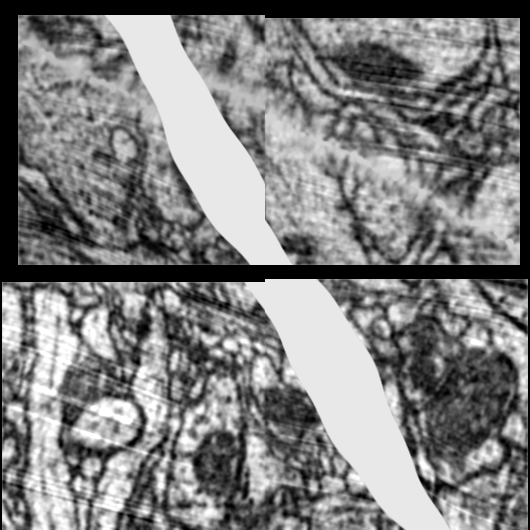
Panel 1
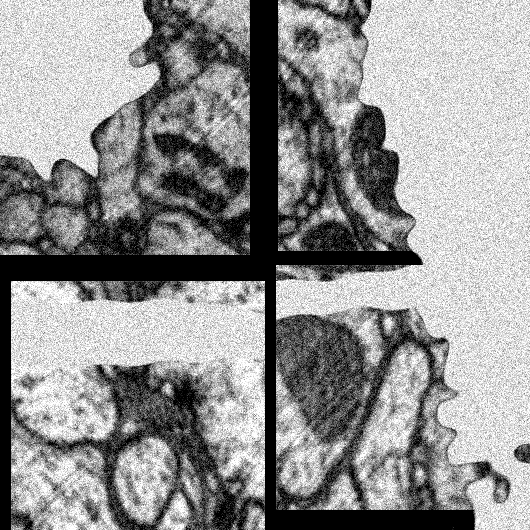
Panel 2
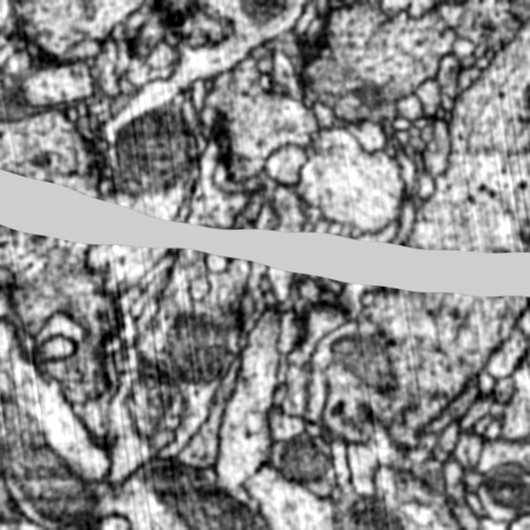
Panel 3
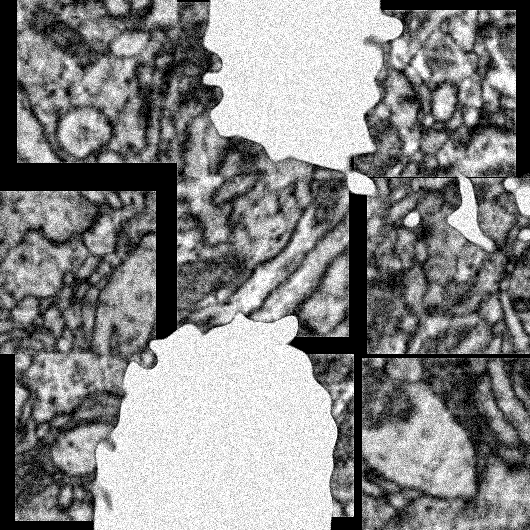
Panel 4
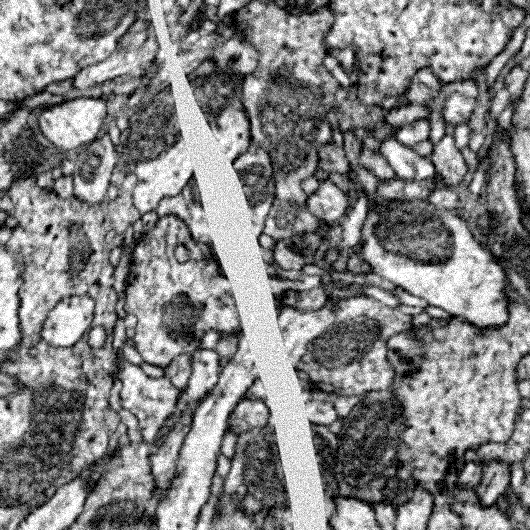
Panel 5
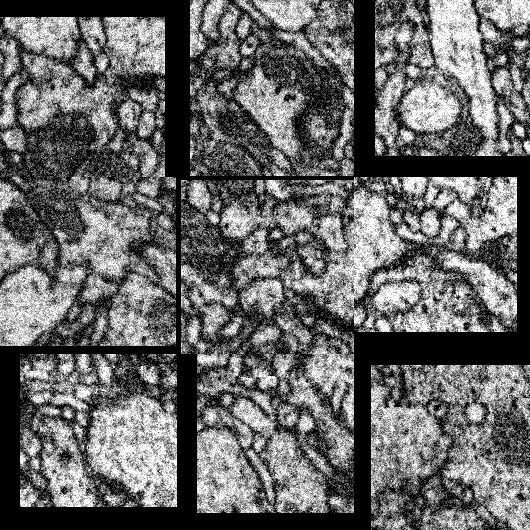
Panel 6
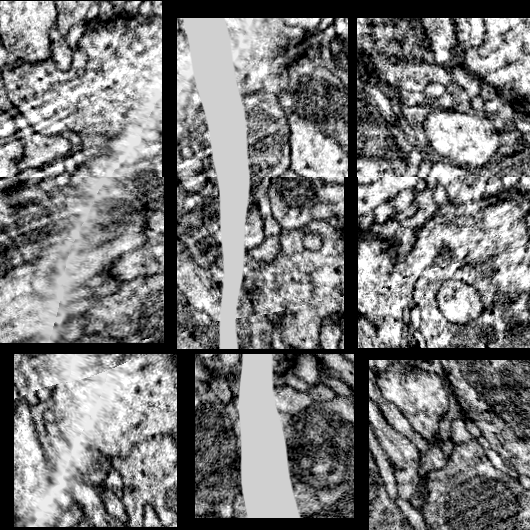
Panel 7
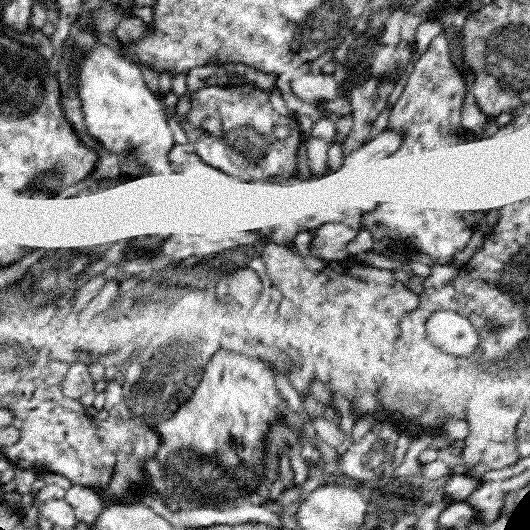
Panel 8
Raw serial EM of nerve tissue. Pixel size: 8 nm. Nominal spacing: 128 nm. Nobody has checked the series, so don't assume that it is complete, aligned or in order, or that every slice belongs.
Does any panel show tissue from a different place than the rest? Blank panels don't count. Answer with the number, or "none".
2

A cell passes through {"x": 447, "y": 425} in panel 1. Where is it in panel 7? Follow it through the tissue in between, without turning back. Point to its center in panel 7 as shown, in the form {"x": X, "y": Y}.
{"x": 135, "y": 66}

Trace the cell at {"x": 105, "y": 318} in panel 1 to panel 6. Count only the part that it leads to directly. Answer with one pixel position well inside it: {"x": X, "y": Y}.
{"x": 414, "y": 181}

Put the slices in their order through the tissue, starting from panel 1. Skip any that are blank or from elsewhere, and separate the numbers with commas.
1, 6, 8, 7, 5, 4, 3

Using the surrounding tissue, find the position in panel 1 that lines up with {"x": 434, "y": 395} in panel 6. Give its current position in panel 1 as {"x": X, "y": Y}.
{"x": 111, "y": 176}

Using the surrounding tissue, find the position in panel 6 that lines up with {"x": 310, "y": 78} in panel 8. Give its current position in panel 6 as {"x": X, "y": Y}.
{"x": 249, "y": 417}

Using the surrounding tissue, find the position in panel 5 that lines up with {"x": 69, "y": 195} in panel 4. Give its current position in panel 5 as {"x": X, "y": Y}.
{"x": 480, "y": 0}

